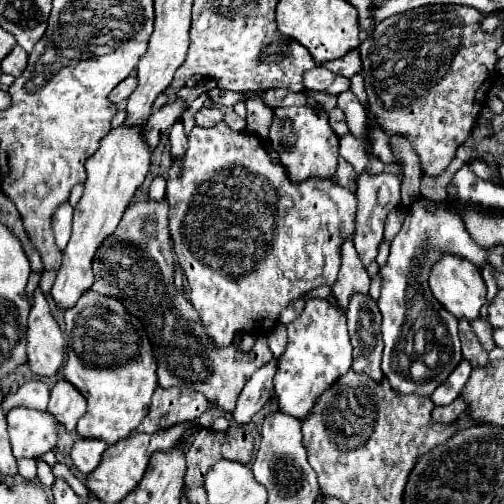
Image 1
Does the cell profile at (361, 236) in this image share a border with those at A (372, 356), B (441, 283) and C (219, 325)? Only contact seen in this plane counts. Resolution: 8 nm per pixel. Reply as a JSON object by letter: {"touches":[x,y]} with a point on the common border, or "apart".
{"A":"apart","B":"apart","C":{"touches":[355,214]}}

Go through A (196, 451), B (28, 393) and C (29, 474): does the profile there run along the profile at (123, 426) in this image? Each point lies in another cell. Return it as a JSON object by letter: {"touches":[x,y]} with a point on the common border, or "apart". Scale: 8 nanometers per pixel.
{"A":"apart","B":"apart","C":"apart"}

